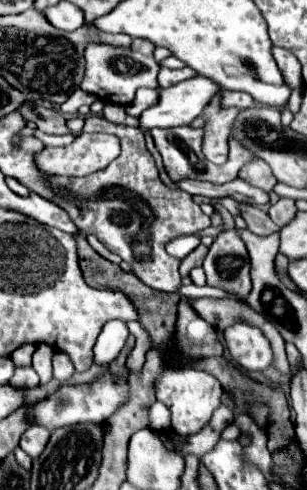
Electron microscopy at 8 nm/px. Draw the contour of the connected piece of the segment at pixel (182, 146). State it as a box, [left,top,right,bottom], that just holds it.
[151,127,255,185]

